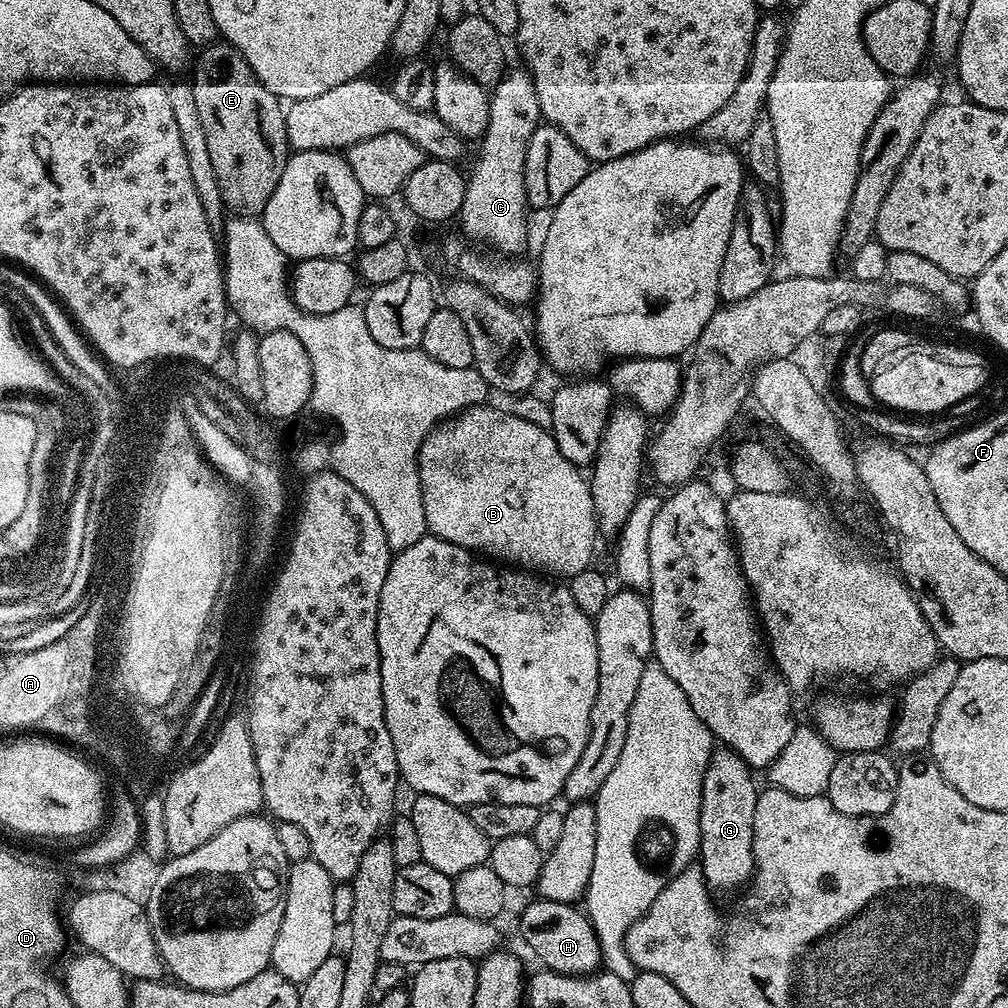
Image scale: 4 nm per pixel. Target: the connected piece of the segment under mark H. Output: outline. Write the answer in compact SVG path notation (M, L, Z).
M535 898L520 912L520 936L528 943L528 948L541 960L543 967L550 972L567 976L587 976L601 967L600 943L596 937L594 926L588 920L588 913L576 904L554 902L543 898Z

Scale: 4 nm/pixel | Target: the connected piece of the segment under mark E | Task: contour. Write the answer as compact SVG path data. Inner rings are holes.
M217 42L208 45L199 53L196 69L192 72L190 83L194 90L194 103L198 105L198 118L202 118L202 131L206 133L206 146L210 150L210 158L214 165L214 174L218 174L218 190L222 190L222 202L232 216L256 218L261 215L270 202L270 194L274 194L274 186L278 186L278 178L282 178L282 170L286 170L286 162L290 155L286 138L286 108L280 97L275 96L250 70L250 62L242 58L242 54L234 45Z

